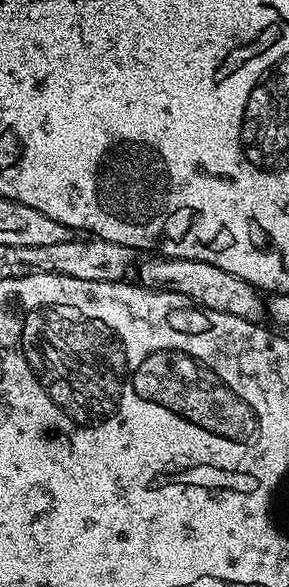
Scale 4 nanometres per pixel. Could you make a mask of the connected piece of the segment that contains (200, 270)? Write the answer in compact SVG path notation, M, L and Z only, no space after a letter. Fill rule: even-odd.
M148 257L144 264L141 262L139 286L151 287L153 291L173 291L195 303L196 306L206 311L218 313L230 313L230 317L242 317L251 323L260 323L266 315L266 303L261 292L251 283L242 281L242 277L234 277L234 273L226 273L226 269L218 269L218 265L206 265L206 261L194 261L193 259L170 259L167 257Z

